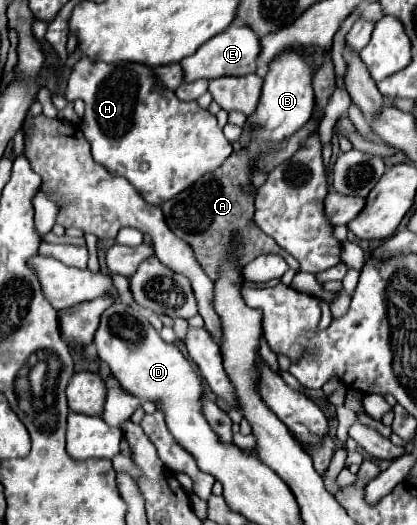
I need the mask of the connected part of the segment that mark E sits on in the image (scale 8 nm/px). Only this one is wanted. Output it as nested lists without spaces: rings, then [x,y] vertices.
[[[231,23],[223,33],[215,35],[205,45],[201,45],[193,55],[183,57],[183,61],[179,61],[183,69],[183,83],[191,83],[197,79],[217,79],[225,75],[255,73],[257,55],[259,55],[259,35],[243,23]]]

